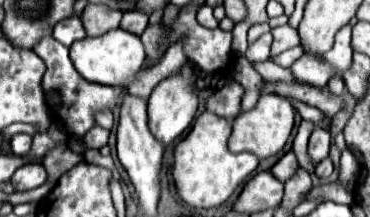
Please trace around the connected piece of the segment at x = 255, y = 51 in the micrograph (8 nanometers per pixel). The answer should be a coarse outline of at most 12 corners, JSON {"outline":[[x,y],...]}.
{"outline":[[262,34],[248,46],[248,60],[268,60],[272,34]]}

